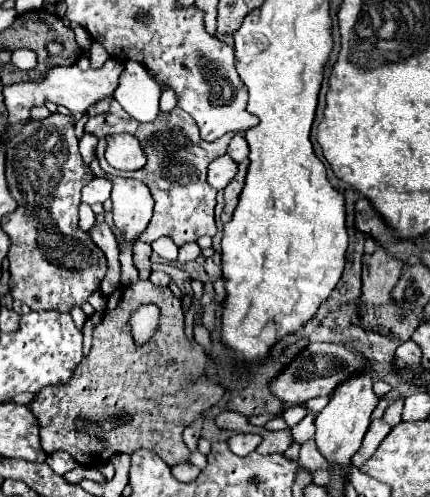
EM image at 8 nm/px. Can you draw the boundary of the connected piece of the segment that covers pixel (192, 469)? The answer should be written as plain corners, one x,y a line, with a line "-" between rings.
179,463
179,465
175,465
171,471
173,471
173,475
175,475
179,481
193,481
193,479
197,479
197,475
201,473
201,469
195,467
195,465
191,465
191,463

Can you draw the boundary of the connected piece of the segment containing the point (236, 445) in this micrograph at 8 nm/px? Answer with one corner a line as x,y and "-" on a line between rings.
237,433
227,439
229,449
239,457
245,457
251,451
255,451
259,443
261,443
261,435
253,435
253,433

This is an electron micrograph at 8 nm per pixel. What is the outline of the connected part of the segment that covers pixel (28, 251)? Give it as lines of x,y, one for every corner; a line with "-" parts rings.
55,113
43,121
31,121
13,133
7,143
7,181
9,191
17,199
19,207
3,219
3,229
11,237
9,249
9,289
15,301
29,305
33,311
61,311
71,313
73,307
81,307
89,295
93,295
101,279
107,273
107,259
103,251
89,239
89,233
77,227
81,189
95,179
91,167
83,161
79,153
79,143
75,137
75,117

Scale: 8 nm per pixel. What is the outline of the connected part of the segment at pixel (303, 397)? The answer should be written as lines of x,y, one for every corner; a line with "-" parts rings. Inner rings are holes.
311,343
269,383
271,395
289,405
303,405
307,399
317,395
331,395
333,389
349,375
363,369
363,359
353,349
337,343

